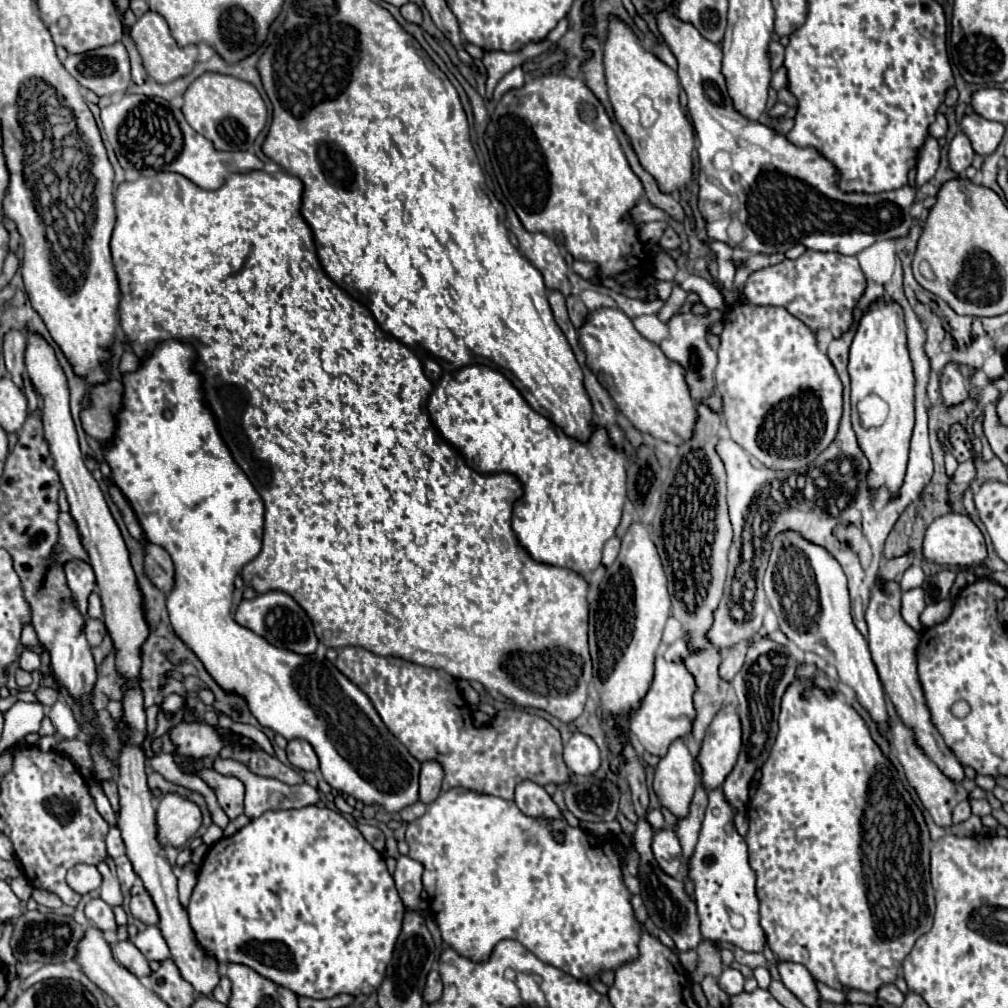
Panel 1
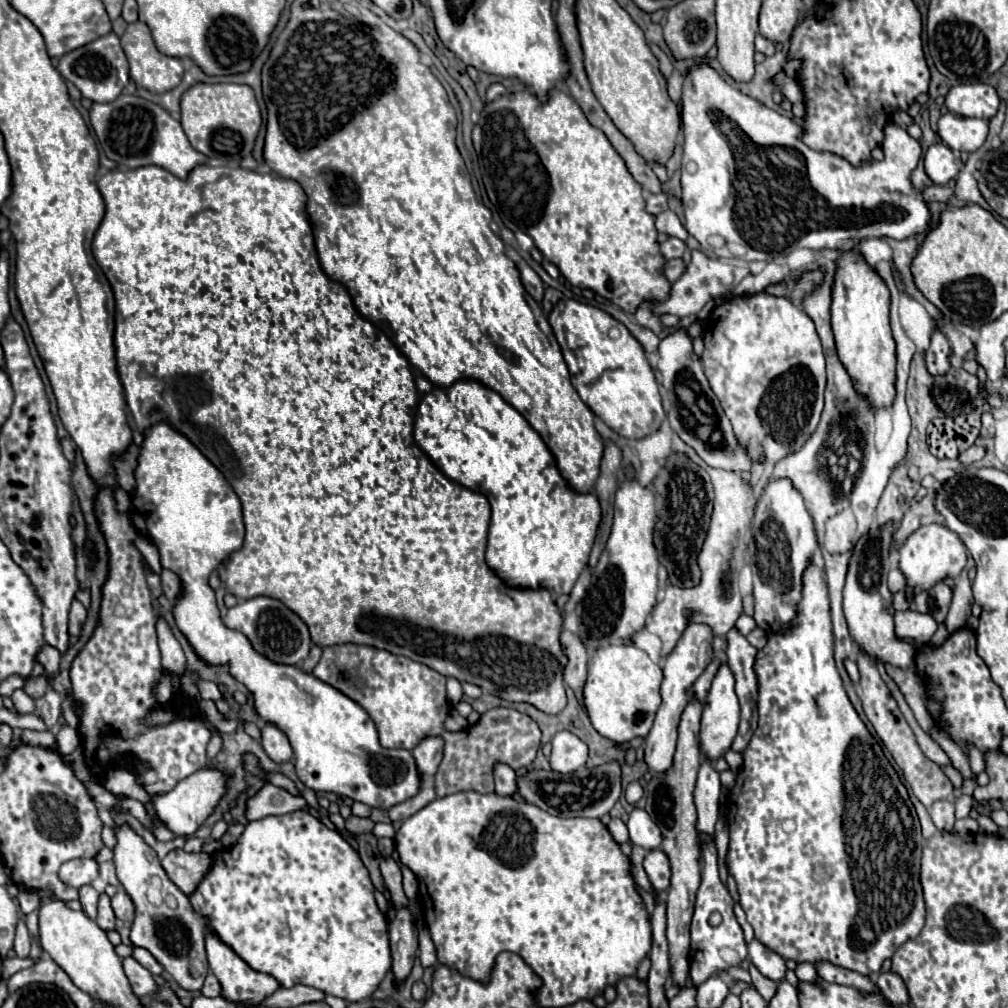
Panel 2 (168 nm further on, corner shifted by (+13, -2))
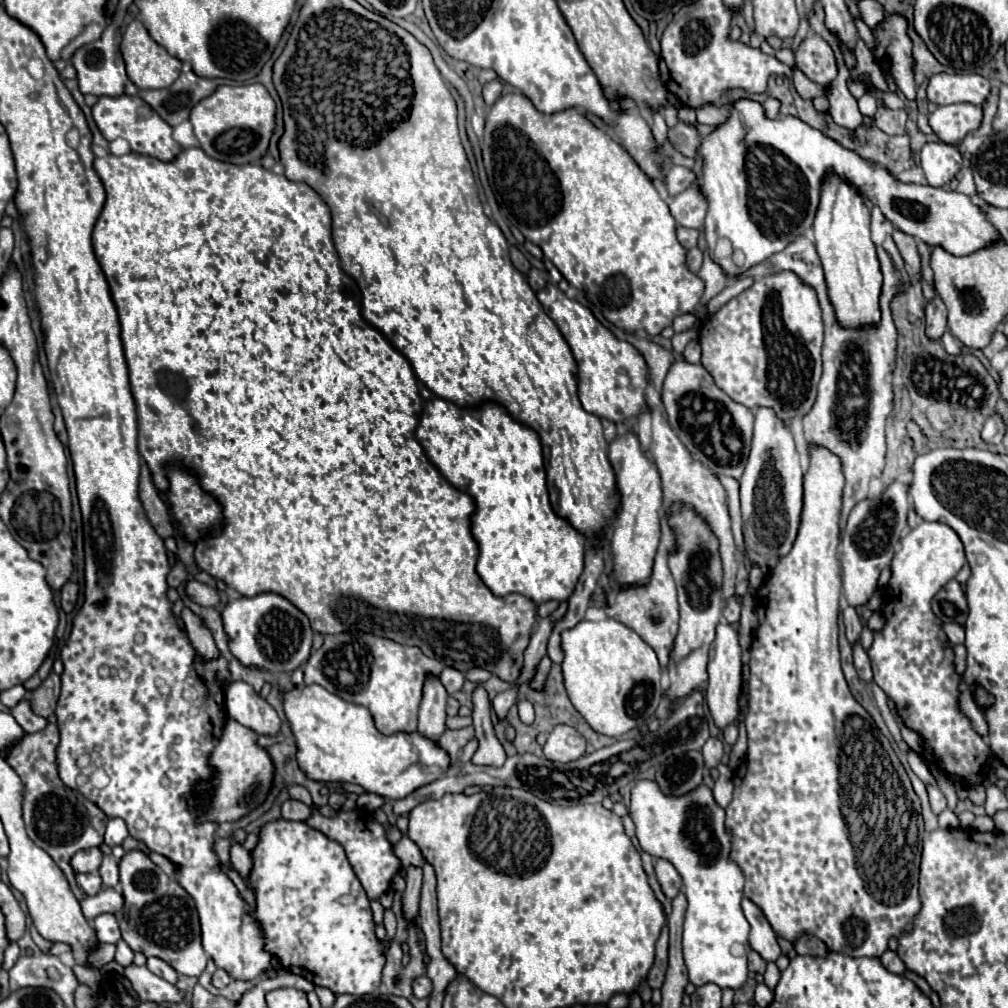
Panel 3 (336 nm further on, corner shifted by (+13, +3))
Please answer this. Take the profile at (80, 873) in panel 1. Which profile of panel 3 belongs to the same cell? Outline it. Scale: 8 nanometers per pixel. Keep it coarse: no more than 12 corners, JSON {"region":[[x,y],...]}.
{"region":[[100,848],[80,850],[72,858],[76,874],[96,872],[102,862]]}

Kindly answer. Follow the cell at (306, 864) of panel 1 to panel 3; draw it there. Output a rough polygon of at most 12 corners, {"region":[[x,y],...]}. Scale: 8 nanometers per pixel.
{"region":[[260,830],[252,914],[284,970],[376,992],[370,900],[342,846]]}

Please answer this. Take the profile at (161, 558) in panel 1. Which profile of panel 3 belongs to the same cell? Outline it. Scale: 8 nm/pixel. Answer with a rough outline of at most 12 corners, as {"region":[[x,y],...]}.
{"region":[[190,580],[186,594],[200,606],[218,606],[220,596],[214,588]]}

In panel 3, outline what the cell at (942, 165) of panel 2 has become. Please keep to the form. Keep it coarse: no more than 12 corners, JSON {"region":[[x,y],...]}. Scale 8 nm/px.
{"region":[[928,142],[920,164],[928,184],[948,186],[960,170],[956,146]]}

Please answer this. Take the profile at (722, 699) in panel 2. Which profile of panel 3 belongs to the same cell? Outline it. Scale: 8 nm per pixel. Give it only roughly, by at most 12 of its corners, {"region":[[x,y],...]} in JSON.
{"region":[[718,624],[708,690],[716,726],[736,722],[742,650],[736,624]]}

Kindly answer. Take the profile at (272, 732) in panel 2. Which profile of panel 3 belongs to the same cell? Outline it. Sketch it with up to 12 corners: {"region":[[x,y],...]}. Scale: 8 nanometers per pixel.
{"region":[[246,682],[226,686],[230,718],[258,734],[280,730],[276,710]]}

